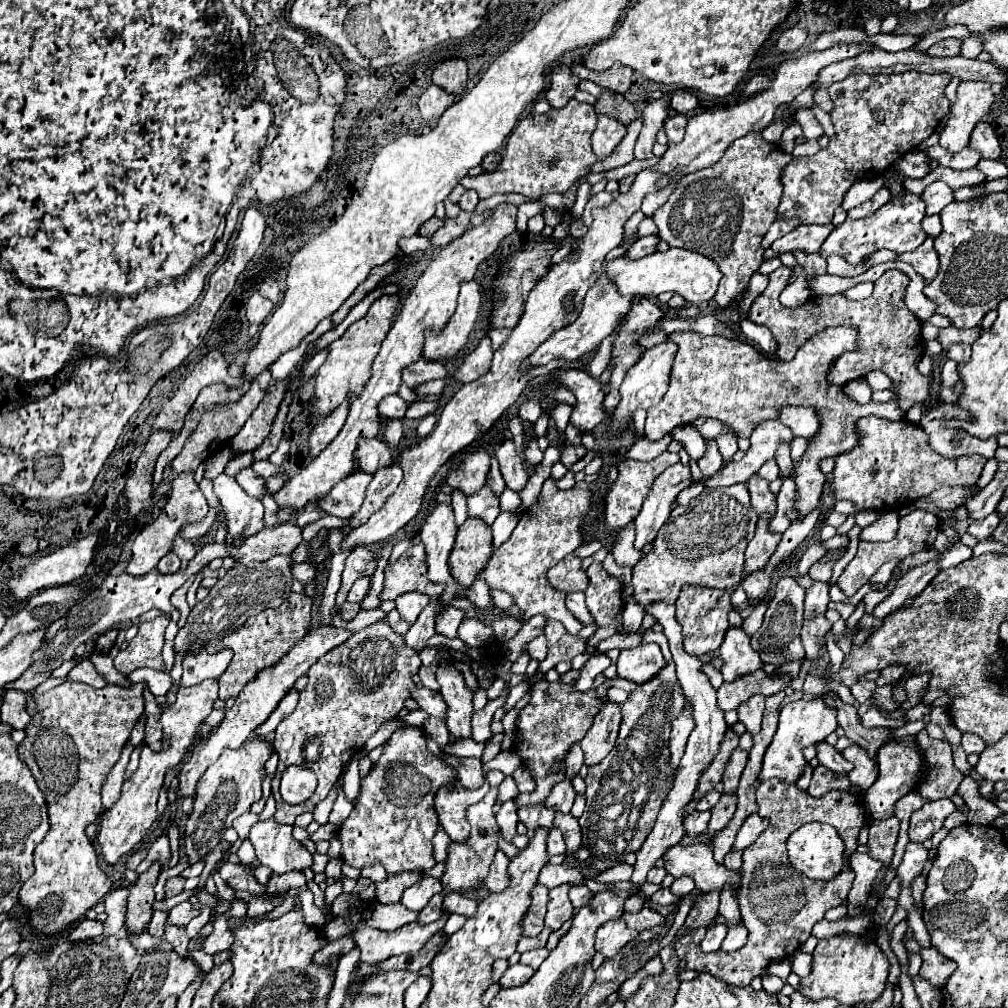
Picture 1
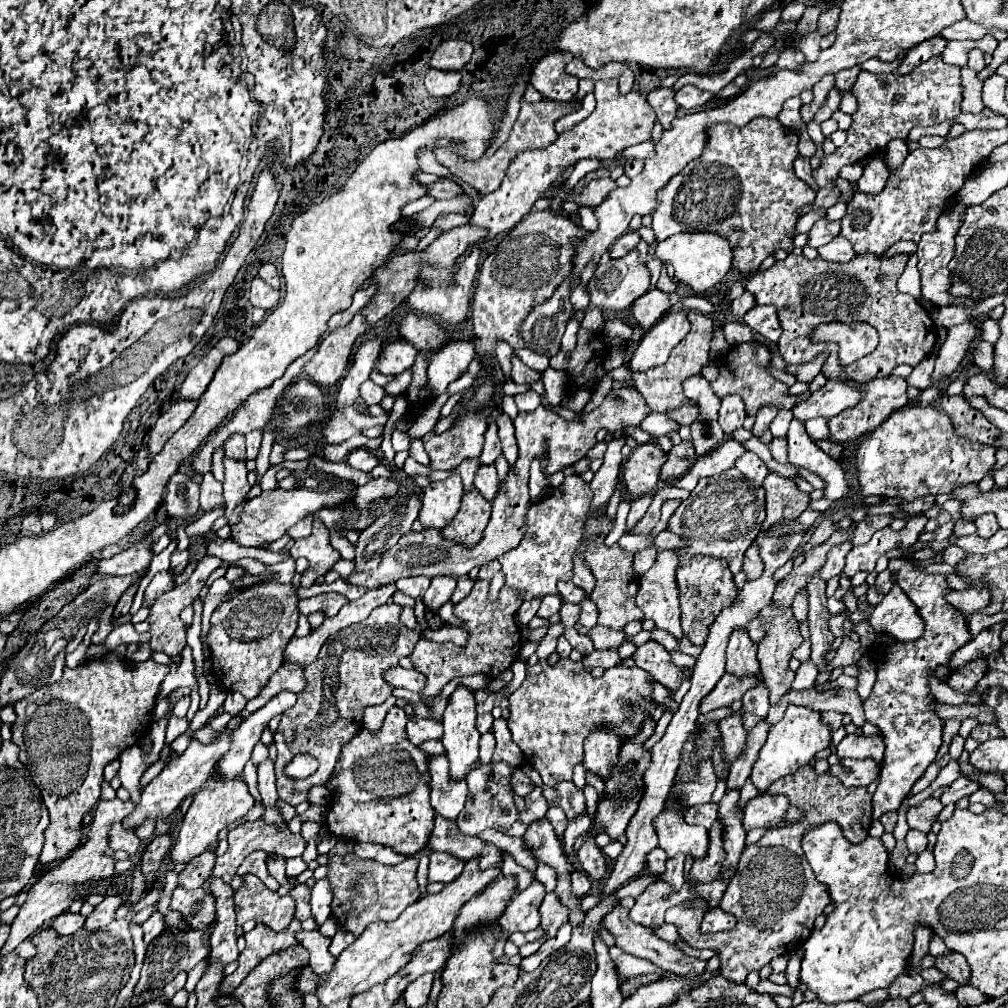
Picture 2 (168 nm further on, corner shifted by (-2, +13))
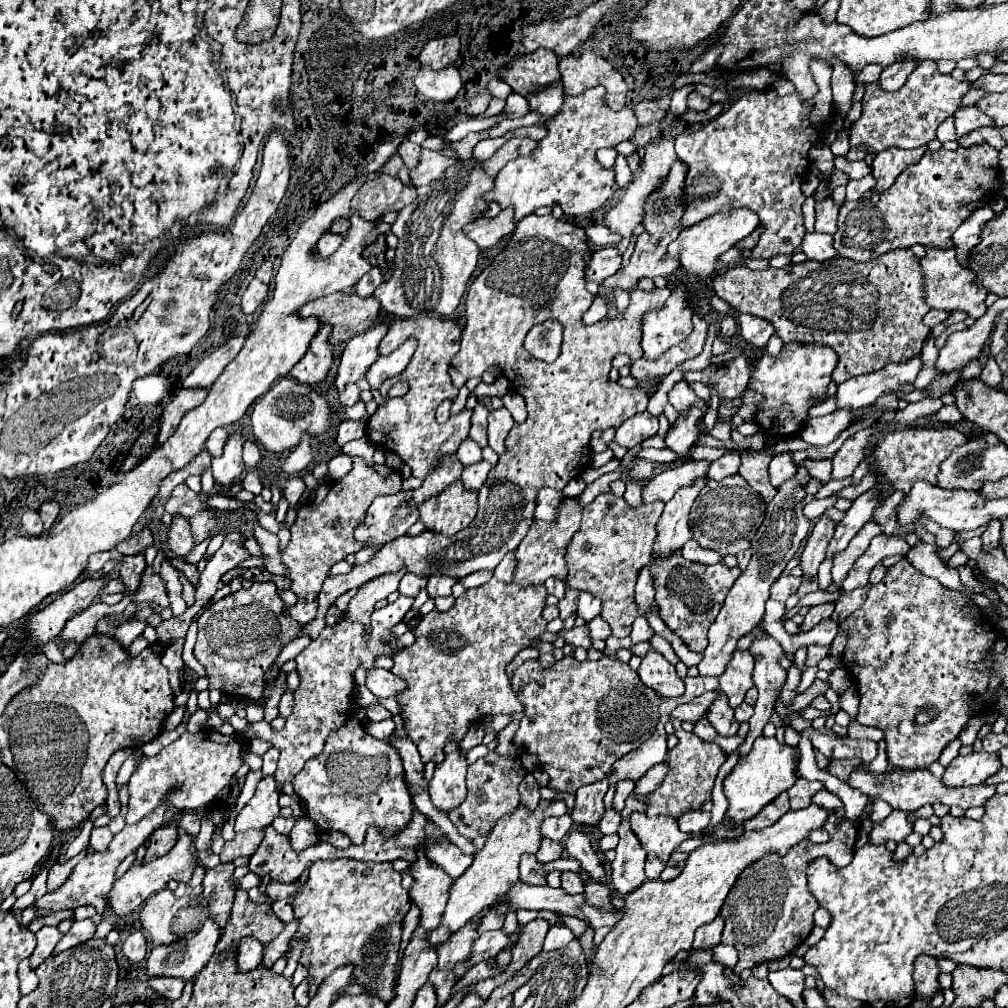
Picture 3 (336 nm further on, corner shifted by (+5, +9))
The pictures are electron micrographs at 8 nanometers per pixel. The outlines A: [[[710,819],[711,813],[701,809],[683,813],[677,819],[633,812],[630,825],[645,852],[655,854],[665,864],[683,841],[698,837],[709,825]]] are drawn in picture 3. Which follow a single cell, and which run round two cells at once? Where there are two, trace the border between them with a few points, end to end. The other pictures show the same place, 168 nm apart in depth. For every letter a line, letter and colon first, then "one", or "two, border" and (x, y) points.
A: two, border (677, 819), (677, 824), (683, 831), (690, 832), (695, 836)

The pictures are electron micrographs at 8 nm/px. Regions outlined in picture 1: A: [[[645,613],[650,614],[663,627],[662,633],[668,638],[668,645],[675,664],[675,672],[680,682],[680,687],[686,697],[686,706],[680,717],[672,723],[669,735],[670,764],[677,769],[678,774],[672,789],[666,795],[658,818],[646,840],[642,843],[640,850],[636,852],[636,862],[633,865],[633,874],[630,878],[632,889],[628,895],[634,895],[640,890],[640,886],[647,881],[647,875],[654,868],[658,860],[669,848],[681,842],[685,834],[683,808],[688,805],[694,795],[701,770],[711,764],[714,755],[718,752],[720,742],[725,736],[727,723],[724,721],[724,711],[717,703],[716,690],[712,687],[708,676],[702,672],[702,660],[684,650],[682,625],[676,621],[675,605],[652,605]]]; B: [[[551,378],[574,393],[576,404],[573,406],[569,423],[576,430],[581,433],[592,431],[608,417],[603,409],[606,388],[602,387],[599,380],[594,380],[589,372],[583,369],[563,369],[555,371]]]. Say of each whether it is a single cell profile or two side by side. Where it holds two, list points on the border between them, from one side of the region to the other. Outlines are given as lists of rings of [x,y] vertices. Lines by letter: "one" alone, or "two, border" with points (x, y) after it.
A: two, border (688, 702), (690, 716), (694, 725), (686, 739), (677, 769)
B: one

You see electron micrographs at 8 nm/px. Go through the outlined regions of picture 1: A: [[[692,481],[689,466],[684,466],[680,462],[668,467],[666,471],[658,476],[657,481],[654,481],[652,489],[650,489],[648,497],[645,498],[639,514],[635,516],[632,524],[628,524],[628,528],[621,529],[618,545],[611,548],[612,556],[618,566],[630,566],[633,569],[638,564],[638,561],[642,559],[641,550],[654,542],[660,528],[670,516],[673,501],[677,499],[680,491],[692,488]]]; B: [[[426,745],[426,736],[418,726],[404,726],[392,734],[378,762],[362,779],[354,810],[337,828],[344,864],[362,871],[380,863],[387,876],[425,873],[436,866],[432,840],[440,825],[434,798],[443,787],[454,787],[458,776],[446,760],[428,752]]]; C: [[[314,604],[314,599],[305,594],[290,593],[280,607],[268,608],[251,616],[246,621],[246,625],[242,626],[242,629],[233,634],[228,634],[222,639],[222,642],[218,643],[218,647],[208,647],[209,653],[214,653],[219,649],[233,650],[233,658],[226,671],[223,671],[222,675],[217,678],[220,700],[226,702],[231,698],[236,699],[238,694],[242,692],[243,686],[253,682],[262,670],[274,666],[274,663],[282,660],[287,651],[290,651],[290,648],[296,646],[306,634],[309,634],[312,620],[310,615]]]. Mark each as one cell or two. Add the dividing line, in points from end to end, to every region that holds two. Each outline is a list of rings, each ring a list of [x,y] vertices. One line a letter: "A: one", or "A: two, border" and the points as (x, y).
A: two, border (632, 523), (634, 526), (633, 545), (640, 551)
B: one
C: one

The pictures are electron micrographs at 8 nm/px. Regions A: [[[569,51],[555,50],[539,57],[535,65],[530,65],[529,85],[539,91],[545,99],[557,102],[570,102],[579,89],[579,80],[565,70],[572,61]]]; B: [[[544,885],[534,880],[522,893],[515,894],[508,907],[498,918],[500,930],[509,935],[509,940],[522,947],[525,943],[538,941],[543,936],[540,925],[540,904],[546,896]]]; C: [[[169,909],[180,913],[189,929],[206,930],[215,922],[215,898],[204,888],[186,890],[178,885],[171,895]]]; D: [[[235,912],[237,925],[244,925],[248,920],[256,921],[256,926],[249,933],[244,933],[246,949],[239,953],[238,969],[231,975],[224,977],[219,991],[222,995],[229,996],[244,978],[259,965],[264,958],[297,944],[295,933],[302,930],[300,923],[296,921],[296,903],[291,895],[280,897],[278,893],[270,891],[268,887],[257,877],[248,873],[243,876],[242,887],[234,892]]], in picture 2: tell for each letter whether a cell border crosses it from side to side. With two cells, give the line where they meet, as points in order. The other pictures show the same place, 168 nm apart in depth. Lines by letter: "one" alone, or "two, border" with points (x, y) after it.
A: one
B: two, border (538, 926), (525, 932), (517, 931), (511, 934)
C: one
D: two, border (294, 919), (285, 928), (278, 931), (273, 931), (266, 924), (257, 923)

